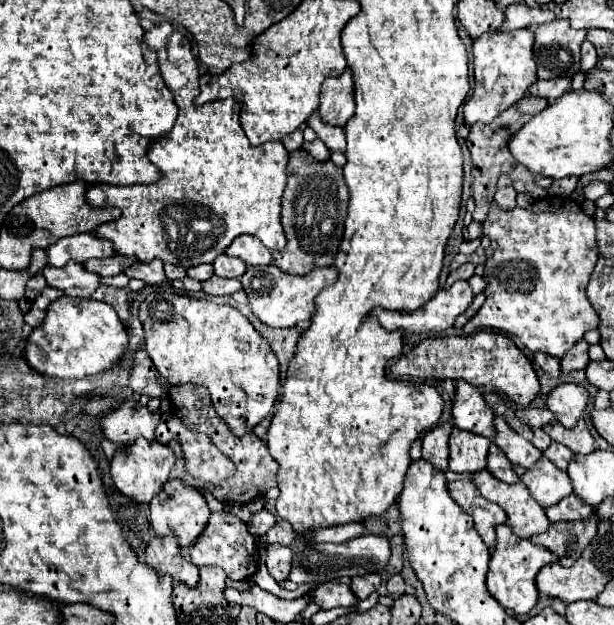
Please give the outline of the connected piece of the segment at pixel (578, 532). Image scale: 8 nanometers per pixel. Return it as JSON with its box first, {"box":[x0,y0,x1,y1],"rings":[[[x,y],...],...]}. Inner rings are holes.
{"box":[531,515,597,567],"rings":[[[593,515],[585,525],[575,525],[575,523],[551,523],[545,533],[533,535],[531,541],[535,545],[547,547],[559,557],[559,563],[563,567],[571,567],[583,549],[589,545],[589,541],[597,535],[597,517]]]}

